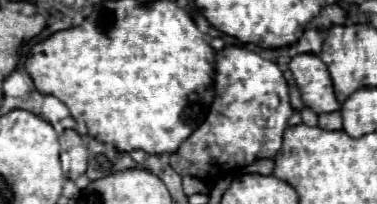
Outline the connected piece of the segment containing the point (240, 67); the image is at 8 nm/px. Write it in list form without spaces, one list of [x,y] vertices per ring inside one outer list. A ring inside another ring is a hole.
[[[226,46],[216,52],[216,98],[204,124],[186,138],[170,156],[170,166],[180,176],[212,182],[218,172],[246,168],[260,158],[274,158],[282,146],[282,134],[292,116],[288,86],[274,62],[264,60],[244,46]]]

